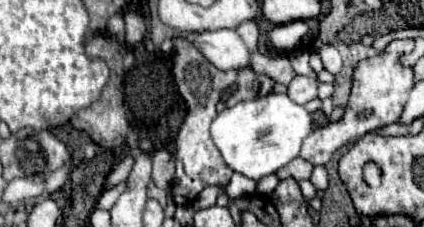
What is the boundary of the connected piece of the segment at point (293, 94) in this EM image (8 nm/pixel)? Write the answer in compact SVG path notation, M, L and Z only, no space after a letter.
M296 76L296 78L288 84L288 96L290 96L296 104L306 104L308 100L316 98L316 94L318 94L318 82L316 82L316 78Z

